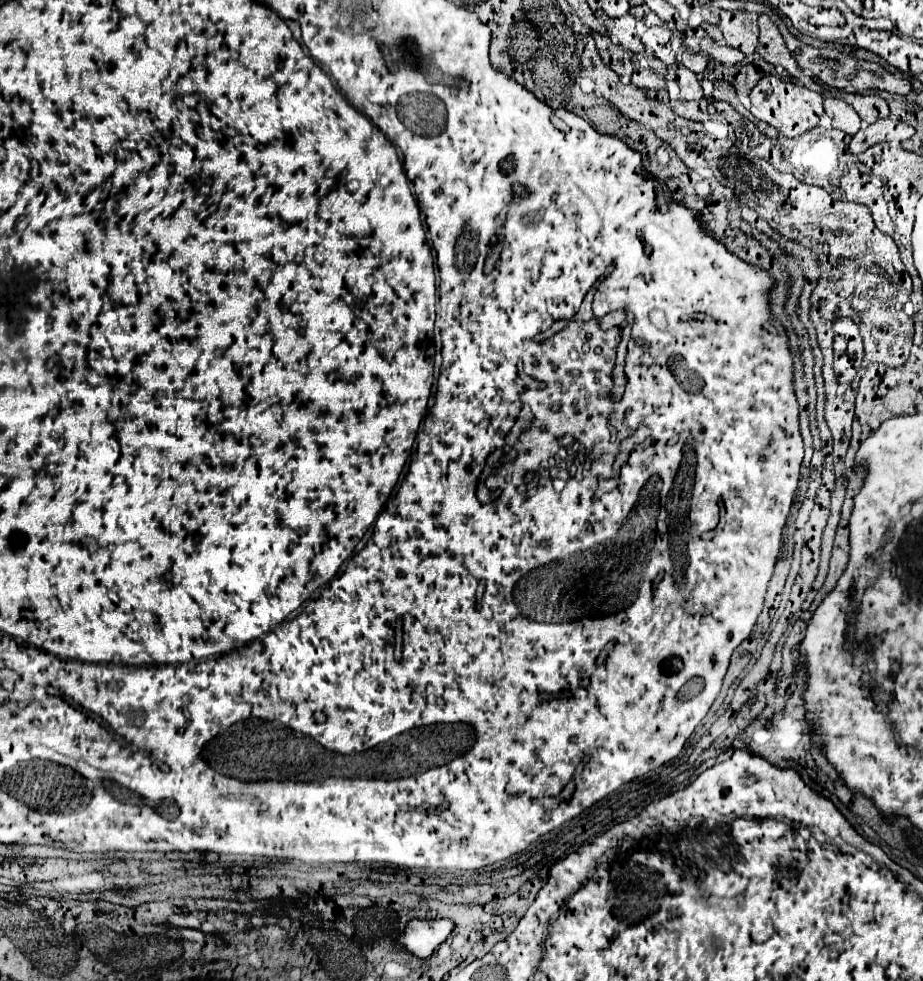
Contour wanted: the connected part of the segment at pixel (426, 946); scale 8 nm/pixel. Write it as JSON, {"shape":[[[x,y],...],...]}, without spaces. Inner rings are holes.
{"shape":[[[411,918],[403,934],[395,938],[395,944],[419,960],[429,960],[437,950],[437,946],[449,938],[453,928],[455,924],[449,918],[435,918],[435,920]]]}

